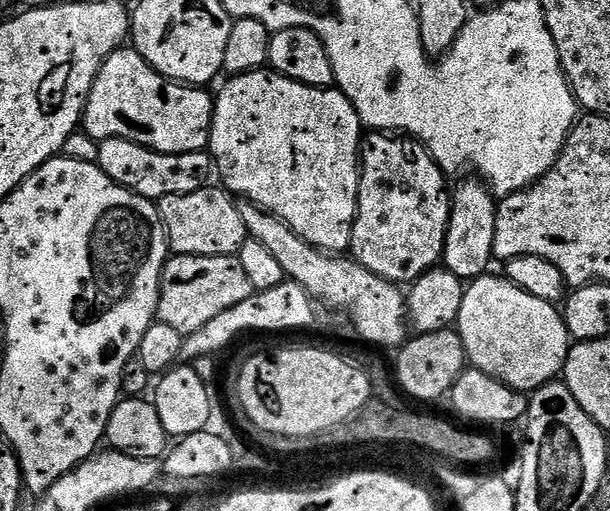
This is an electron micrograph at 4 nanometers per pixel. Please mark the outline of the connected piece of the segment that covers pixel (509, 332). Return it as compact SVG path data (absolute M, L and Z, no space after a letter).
M492 275L480 276L465 287L462 310L455 323L464 343L464 355L471 367L500 380L515 392L531 394L543 384L553 383L563 373L570 347L568 327L565 326L561 309L557 305L542 302L542 298L526 294L526 290L518 290L518 286L514 286L503 275Z

